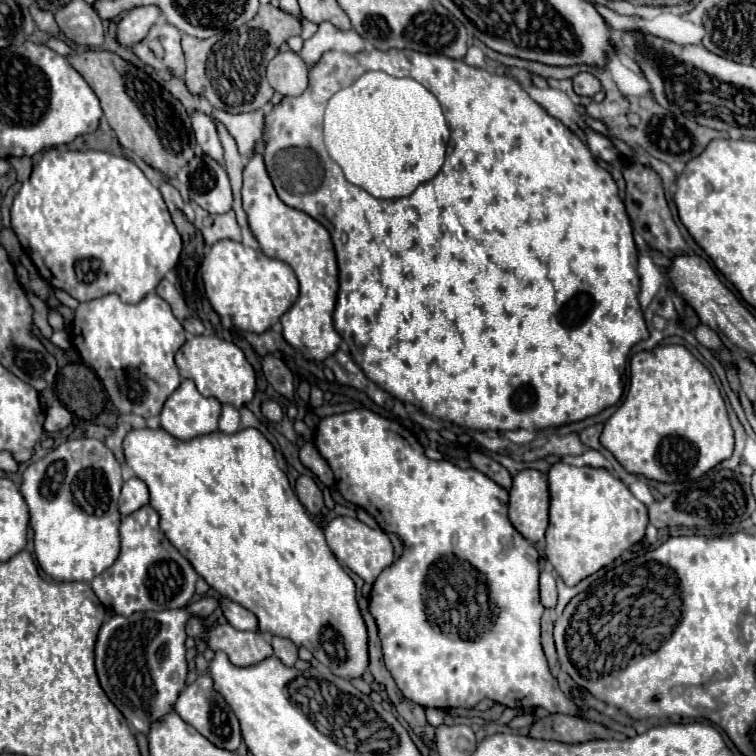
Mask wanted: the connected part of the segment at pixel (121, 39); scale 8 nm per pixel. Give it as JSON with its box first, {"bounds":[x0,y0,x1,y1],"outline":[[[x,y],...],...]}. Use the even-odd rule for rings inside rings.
{"bounds":[116,6,160,46],"outline":[[[140,6],[136,10],[130,10],[128,16],[120,18],[118,22],[118,30],[116,30],[118,44],[132,46],[144,40],[144,36],[148,34],[150,26],[158,20],[158,16],[160,10],[156,10],[156,6]]]}

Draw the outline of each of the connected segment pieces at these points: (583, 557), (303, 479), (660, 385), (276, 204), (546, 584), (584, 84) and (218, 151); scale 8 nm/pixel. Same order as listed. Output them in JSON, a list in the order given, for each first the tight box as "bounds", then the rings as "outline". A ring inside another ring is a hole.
[{"bounds":[546,462,648,586],"outline":[[[556,462],[548,472],[548,484],[550,526],[546,530],[546,560],[566,586],[576,586],[580,580],[612,564],[624,550],[644,538],[648,526],[646,506],[608,470]]]},{"bounds":[296,476,324,514],"outline":[[[300,476],[296,480],[296,494],[302,502],[302,506],[310,512],[310,514],[318,514],[324,506],[324,496],[318,488],[318,484],[310,478],[310,476]]]},{"bounds":[600,346,734,482],"outline":[[[656,346],[654,350],[648,350],[648,352],[638,352],[632,356],[632,362],[630,362],[630,390],[626,394],[626,400],[620,404],[620,408],[612,414],[612,418],[608,418],[608,422],[604,424],[604,430],[602,430],[602,436],[600,436],[600,444],[612,452],[612,456],[622,464],[622,468],[630,474],[638,474],[638,476],[644,476],[648,480],[656,480],[656,482],[682,482],[682,480],[696,480],[700,478],[702,474],[706,474],[710,468],[714,468],[716,464],[720,464],[722,460],[730,458],[732,452],[734,452],[734,432],[732,432],[731,424],[728,422],[728,414],[726,414],[726,406],[724,406],[724,400],[720,396],[720,390],[718,386],[714,384],[714,378],[712,374],[684,348],[684,346]]]},{"bounds":[242,148,340,362],"outline":[[[260,148],[254,150],[252,158],[244,166],[242,202],[248,214],[250,230],[254,232],[262,252],[270,258],[278,258],[290,264],[300,282],[300,296],[296,298],[292,308],[280,318],[284,326],[284,338],[294,348],[302,348],[308,360],[322,362],[326,356],[334,354],[340,344],[340,336],[332,326],[332,312],[338,292],[338,268],[330,234],[318,220],[296,208],[286,206],[278,198],[274,184],[266,172]]]},{"bounds":[540,572,556,608],"outline":[[[542,572],[540,576],[540,602],[544,608],[556,606],[556,580],[548,572]]]},{"bounds":[572,72,600,98],"outline":[[[590,72],[576,74],[572,78],[572,82],[574,82],[574,92],[578,96],[590,96],[592,98],[600,90],[600,80],[594,74],[590,74]]]},{"bounds":[190,110,224,162],"outline":[[[196,110],[196,112],[190,114],[190,120],[192,120],[192,128],[194,128],[196,142],[200,144],[200,148],[208,156],[212,156],[212,158],[216,158],[220,162],[224,150],[222,150],[222,142],[218,138],[218,130],[216,130],[216,124],[214,124],[212,116]]]}]

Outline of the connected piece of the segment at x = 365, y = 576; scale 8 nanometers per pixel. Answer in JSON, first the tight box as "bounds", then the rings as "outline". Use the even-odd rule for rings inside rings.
{"bounds":[324,516,394,584],"outline":[[[338,516],[334,520],[330,520],[324,526],[324,536],[328,542],[328,548],[334,552],[336,560],[344,566],[348,566],[352,572],[356,572],[366,584],[372,584],[378,574],[392,564],[394,552],[392,552],[392,544],[388,540],[388,536],[382,530],[372,530],[370,526],[366,526],[364,522],[356,520],[356,518],[348,518],[348,516]]]}

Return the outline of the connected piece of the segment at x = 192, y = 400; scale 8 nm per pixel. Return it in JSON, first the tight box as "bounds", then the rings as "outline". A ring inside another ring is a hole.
{"bounds":[160,380,222,440],"outline":[[[182,380],[160,412],[160,426],[180,440],[210,434],[218,428],[222,404],[196,390],[192,380]]]}

